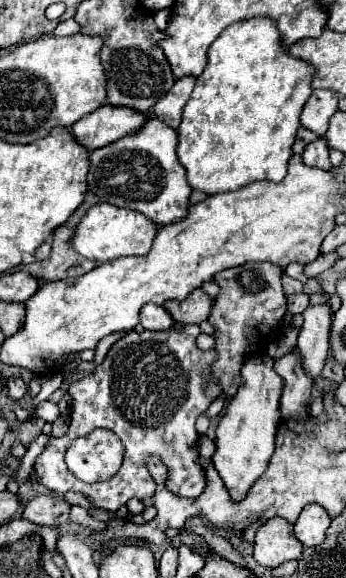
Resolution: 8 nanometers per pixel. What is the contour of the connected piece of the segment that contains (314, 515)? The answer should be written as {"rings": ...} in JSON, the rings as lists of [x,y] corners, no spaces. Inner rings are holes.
{"rings":[[[306,505],[294,523],[294,535],[304,547],[316,547],[324,541],[324,531],[328,525],[330,517],[320,505]]]}

